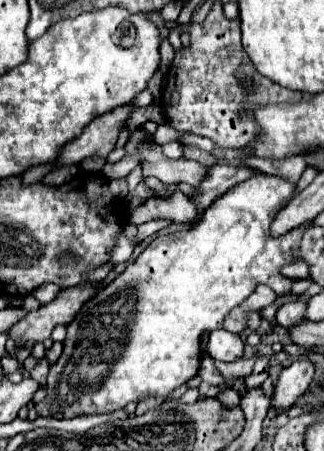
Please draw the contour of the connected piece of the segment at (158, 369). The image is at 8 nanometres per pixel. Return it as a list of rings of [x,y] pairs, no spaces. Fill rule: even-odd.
[[[254,174],[254,178],[248,178],[246,182],[234,186],[232,190],[228,190],[224,196],[216,198],[212,202],[212,206],[204,212],[202,216],[202,222],[194,224],[192,230],[188,232],[176,232],[176,234],[166,234],[166,236],[158,236],[154,238],[154,242],[150,246],[144,248],[144,252],[138,256],[138,260],[134,264],[128,264],[128,268],[118,276],[114,278],[110,284],[106,284],[106,288],[102,288],[92,300],[88,300],[82,308],[82,312],[76,316],[74,322],[70,322],[66,326],[66,340],[64,340],[64,350],[62,350],[62,356],[54,362],[54,366],[50,366],[50,374],[48,374],[48,382],[46,382],[46,398],[42,402],[36,404],[36,412],[38,416],[44,416],[44,418],[76,418],[76,416],[82,416],[82,414],[106,414],[106,412],[114,412],[118,408],[124,408],[128,402],[134,402],[138,400],[140,394],[144,392],[152,392],[156,396],[164,396],[168,392],[172,392],[174,388],[178,388],[180,384],[188,382],[190,378],[194,378],[198,374],[198,366],[200,366],[200,336],[206,332],[206,330],[216,330],[216,328],[222,328],[222,322],[226,318],[226,314],[240,306],[252,292],[258,284],[266,284],[270,286],[278,296],[286,294],[294,280],[290,278],[284,278],[280,274],[282,266],[286,264],[292,264],[296,262],[296,258],[292,256],[292,248],[298,246],[298,242],[302,240],[302,230],[306,226],[300,226],[280,238],[272,238],[270,236],[270,222],[274,220],[276,212],[280,210],[280,206],[292,198],[296,194],[296,184],[290,184],[278,176],[266,176],[266,174]]]

